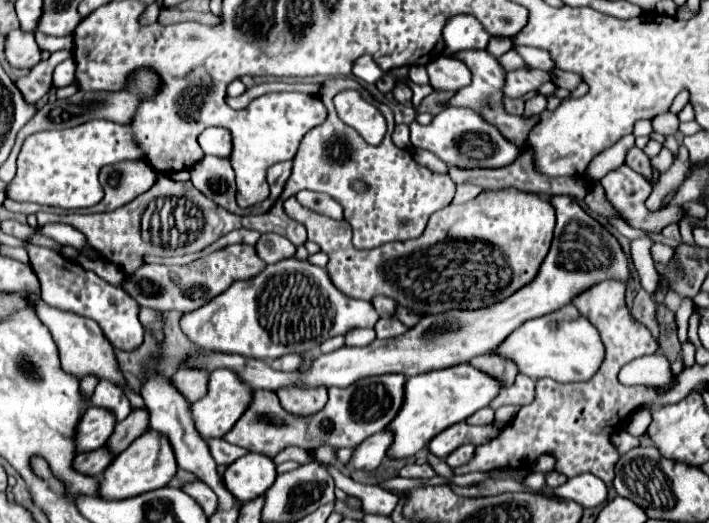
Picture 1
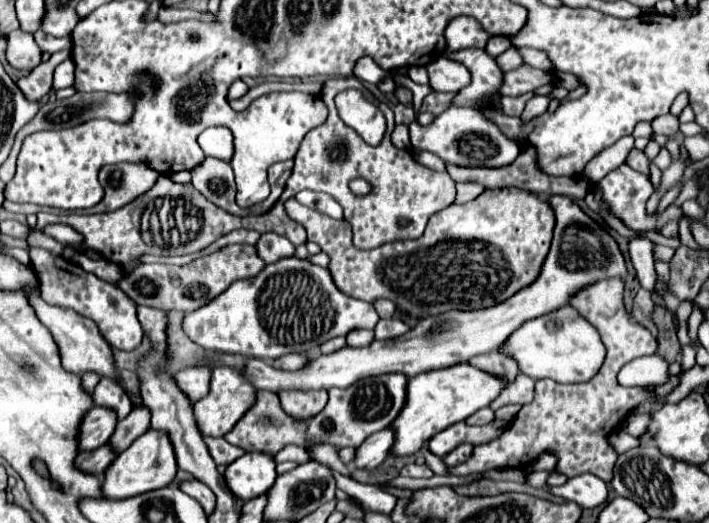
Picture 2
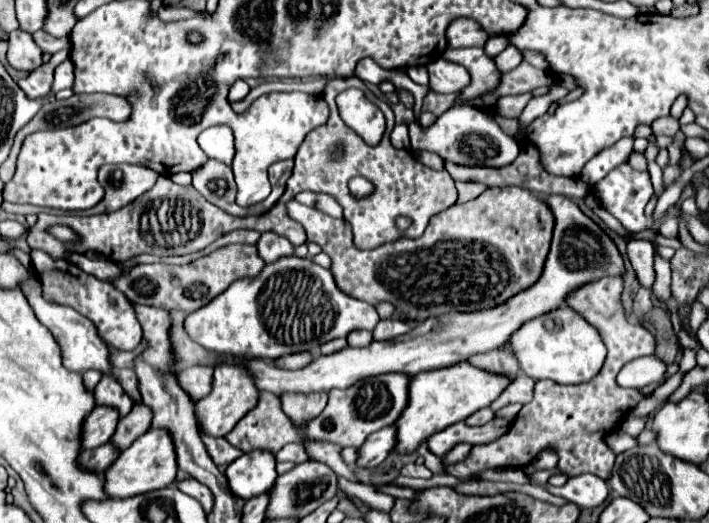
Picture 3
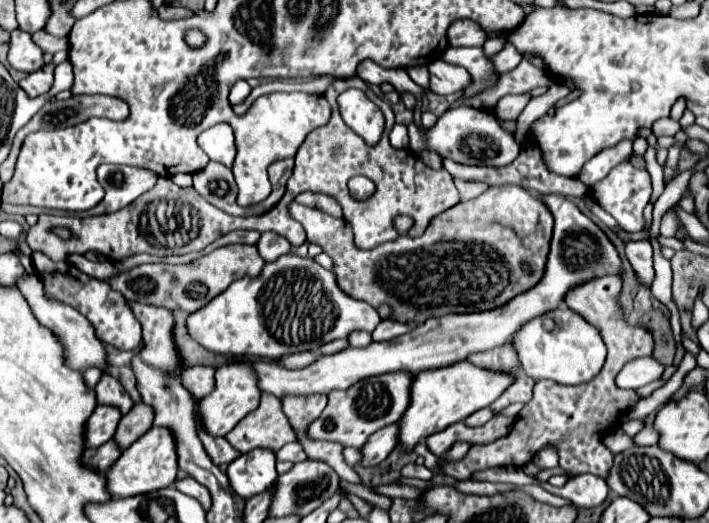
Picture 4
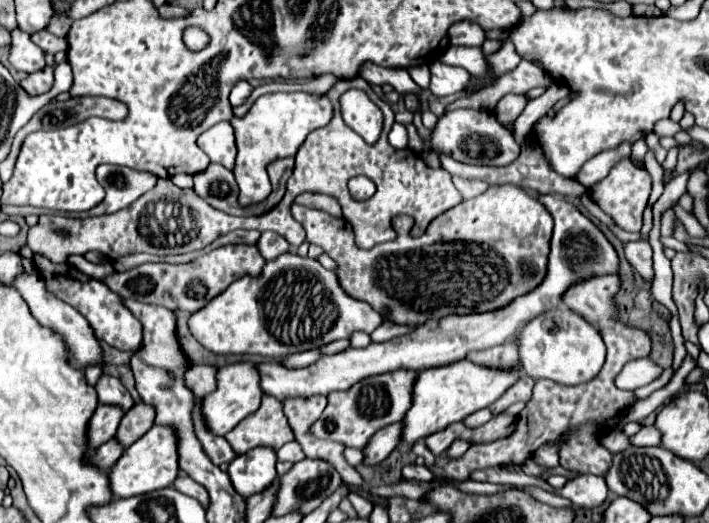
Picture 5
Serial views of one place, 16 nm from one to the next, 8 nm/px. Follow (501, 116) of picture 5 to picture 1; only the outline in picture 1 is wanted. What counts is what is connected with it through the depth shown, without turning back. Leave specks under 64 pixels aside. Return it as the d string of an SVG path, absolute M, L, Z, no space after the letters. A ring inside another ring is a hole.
M532 91L526 94L526 96L522 96L522 98L506 98L506 96L504 96L504 98L502 98L502 106L504 106L504 110L506 110L508 114L522 114L526 100L537 95L539 95L537 91Z

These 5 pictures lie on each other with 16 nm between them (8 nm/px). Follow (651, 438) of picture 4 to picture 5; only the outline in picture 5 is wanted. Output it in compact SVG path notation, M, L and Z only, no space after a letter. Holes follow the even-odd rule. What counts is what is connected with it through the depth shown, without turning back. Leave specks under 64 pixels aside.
M646 426L631 436L630 442L637 447L660 446L661 433L654 426Z

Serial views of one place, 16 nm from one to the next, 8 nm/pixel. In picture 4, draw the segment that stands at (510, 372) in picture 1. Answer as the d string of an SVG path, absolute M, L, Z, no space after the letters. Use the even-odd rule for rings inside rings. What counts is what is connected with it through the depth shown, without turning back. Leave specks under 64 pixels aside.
M512 340L504 342L500 348L492 348L492 352L478 352L468 356L472 364L488 368L488 370L502 370L502 372L516 372L520 368L516 348L512 348Z

